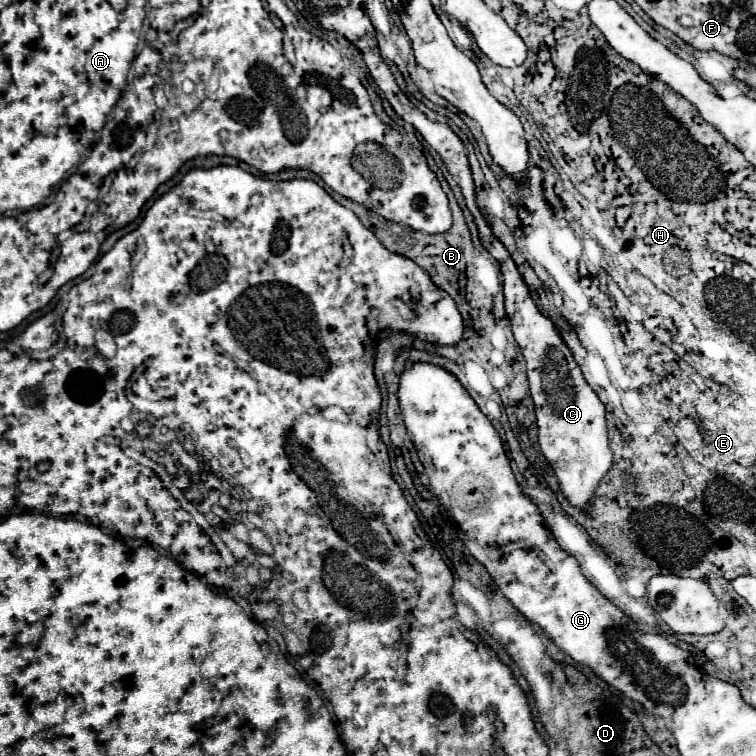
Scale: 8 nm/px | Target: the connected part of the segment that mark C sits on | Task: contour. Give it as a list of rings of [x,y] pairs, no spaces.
[[[477,211],[475,223],[483,247],[499,261],[503,273],[503,291],[505,291],[505,309],[511,319],[515,341],[527,363],[527,377],[531,387],[531,397],[535,401],[537,425],[539,425],[539,445],[547,461],[551,463],[563,495],[571,505],[585,509],[593,497],[597,483],[611,469],[613,457],[607,445],[607,421],[605,407],[597,393],[585,381],[579,365],[575,363],[569,347],[565,345],[559,329],[547,319],[531,299],[529,287],[525,285],[521,273],[517,271],[515,261],[511,259],[505,245],[493,235],[491,225]]]

